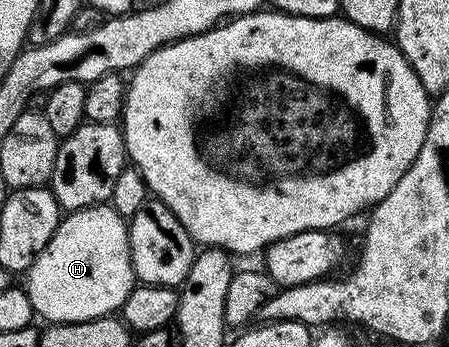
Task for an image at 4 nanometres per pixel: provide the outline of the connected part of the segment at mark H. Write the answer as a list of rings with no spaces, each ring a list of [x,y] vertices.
[[[109,203],[97,204],[95,208],[81,208],[78,212],[63,215],[56,234],[52,234],[52,242],[44,246],[25,280],[24,287],[30,294],[34,311],[41,319],[43,316],[46,322],[67,324],[117,313],[128,294],[136,287],[130,261],[130,229],[127,217],[120,215]]]

